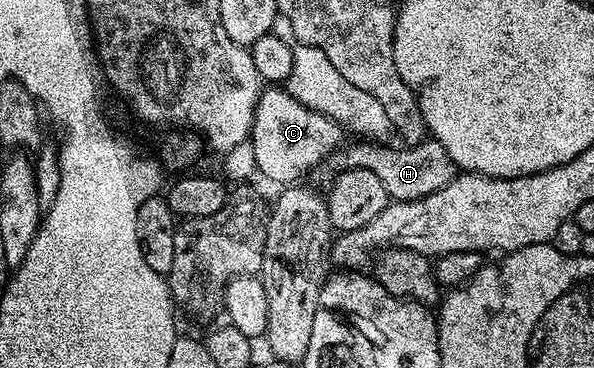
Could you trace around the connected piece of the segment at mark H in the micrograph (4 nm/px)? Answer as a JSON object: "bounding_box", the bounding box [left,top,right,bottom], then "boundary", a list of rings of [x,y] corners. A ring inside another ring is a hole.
{"bounding_box":[342,140,457,202],"boundary":[[[424,140],[415,146],[404,145],[403,150],[394,150],[387,144],[360,142],[351,146],[343,154],[342,165],[349,170],[368,170],[385,184],[385,192],[391,202],[416,202],[449,184],[455,179],[457,167],[455,161],[434,140]]]}

